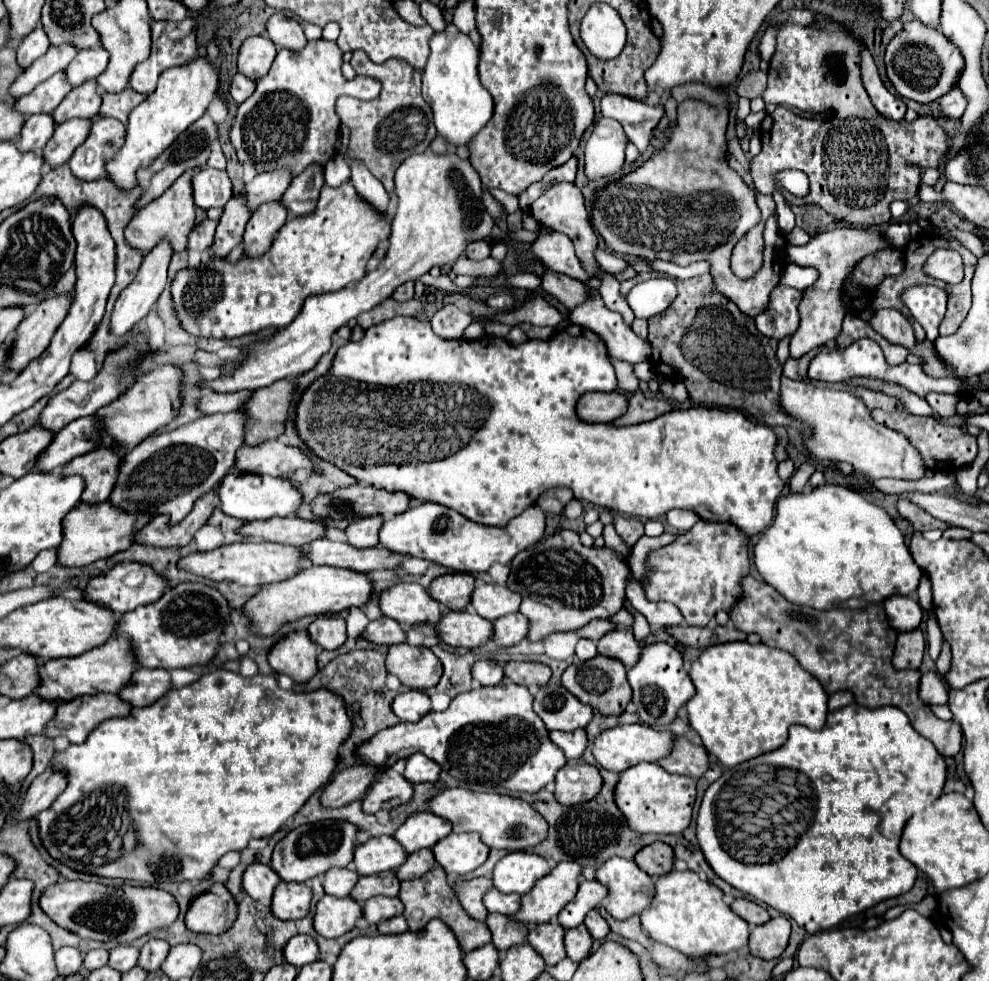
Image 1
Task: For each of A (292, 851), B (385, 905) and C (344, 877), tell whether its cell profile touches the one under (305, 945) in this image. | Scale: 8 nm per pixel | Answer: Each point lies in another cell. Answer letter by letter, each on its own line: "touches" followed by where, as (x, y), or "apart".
A: apart
B: apart
C: apart

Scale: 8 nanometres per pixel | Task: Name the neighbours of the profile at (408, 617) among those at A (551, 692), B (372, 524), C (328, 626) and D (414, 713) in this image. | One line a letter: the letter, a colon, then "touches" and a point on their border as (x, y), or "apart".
A: apart
B: apart
C: apart
D: apart

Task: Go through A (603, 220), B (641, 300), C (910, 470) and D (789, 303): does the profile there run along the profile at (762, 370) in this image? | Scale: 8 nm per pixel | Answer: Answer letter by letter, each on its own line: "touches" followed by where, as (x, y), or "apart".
A: touches (728, 298)
B: touches (670, 303)
C: touches (779, 400)
D: touches (763, 334)

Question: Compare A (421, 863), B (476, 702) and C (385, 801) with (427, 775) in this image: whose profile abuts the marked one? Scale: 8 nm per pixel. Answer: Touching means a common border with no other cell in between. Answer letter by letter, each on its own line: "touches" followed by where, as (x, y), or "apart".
A: apart
B: touches (428, 758)
C: touches (403, 774)

